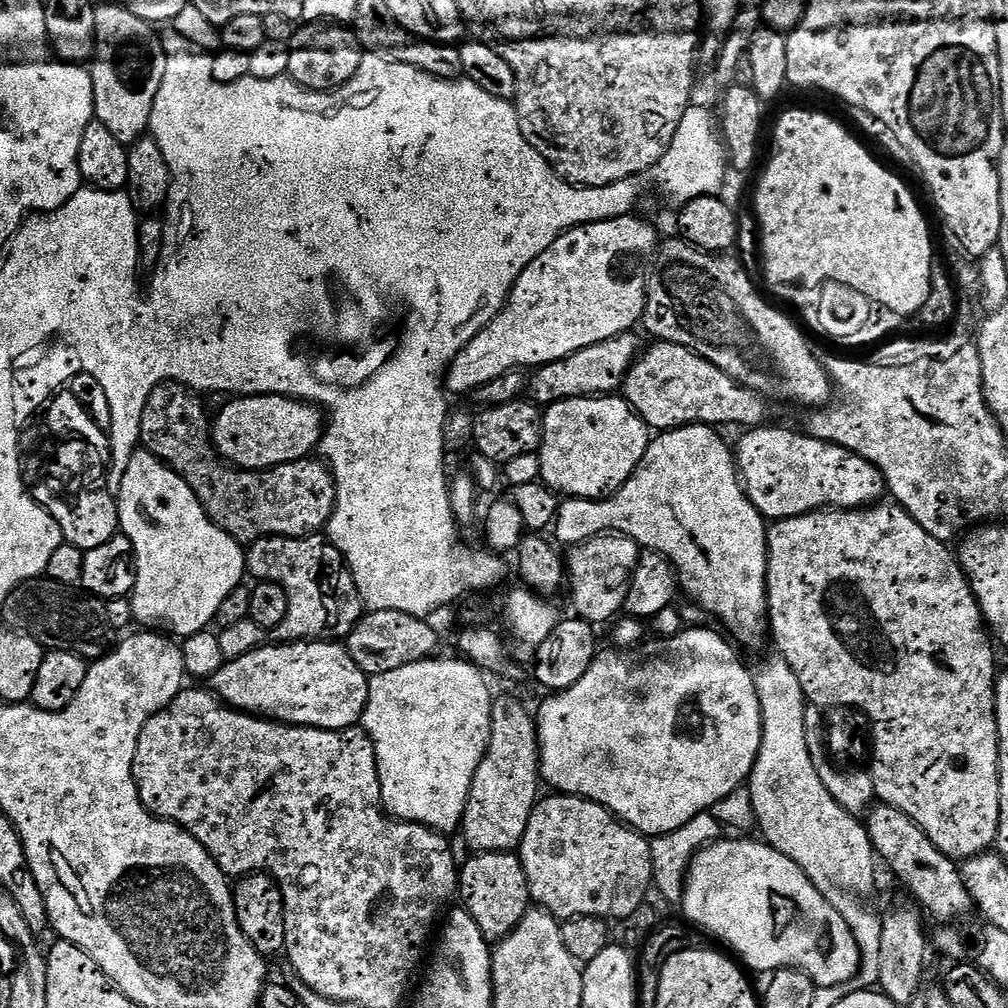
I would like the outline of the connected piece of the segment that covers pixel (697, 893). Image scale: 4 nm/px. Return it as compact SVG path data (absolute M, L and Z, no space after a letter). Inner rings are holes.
M721 838L697 852L684 881L682 909L685 914L697 929L705 928L710 935L725 940L737 952L735 955L745 969L771 974L781 968L797 968L809 976L817 989L851 985L860 972L860 951L850 926L846 926L846 918L842 918L840 911L786 854L756 840Z

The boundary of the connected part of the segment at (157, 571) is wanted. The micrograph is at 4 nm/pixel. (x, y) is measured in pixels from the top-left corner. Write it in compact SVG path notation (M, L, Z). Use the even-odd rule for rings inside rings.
M143 450L132 455L126 474L122 474L116 505L120 515L120 532L130 538L138 566L138 578L130 597L135 623L176 638L187 638L205 631L215 621L222 601L245 579L247 557L243 545L213 523L198 502L197 495L174 469Z

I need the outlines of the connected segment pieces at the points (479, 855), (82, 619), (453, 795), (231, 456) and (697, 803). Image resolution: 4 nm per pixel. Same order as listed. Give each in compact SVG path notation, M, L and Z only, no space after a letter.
M477 852L472 854L469 861L458 869L458 900L461 900L463 911L478 922L478 930L482 930L482 938L486 938L489 945L495 946L504 940L526 918L528 909L533 903L530 886L526 878L526 870L522 866L516 852Z
M37 578L19 584L12 597L2 606L3 623L18 632L30 634L48 650L66 650L89 662L101 660L113 647L114 633L108 625L105 601L79 587L62 586L47 578Z
M436 656L369 679L362 727L372 739L380 779L380 803L389 816L433 828L441 834L452 834L463 825L470 786L490 738L494 692L484 680L487 680L485 673L476 665L456 656Z
M238 396L227 402L229 404L211 421L212 446L221 460L234 468L242 468L246 472L267 472L269 468L307 460L320 447L320 439L324 436L326 427L326 416L311 402L291 396Z
M708 626L685 627L685 632L672 636L669 640L656 640L653 644L641 643L631 650L601 651L596 660L574 682L574 686L563 688L561 692L549 695L549 700L535 713L536 741L540 743L540 774L549 789L566 796L582 796L607 808L617 820L636 829L645 838L655 838L670 834L686 826L696 815L707 813L728 794L738 790L749 779L759 747L762 746L763 722L758 694L755 690L753 673L740 661L740 656L727 644L723 635L711 632Z

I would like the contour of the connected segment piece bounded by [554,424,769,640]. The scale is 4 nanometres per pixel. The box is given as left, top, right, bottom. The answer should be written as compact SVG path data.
M691 424L685 428L671 428L668 432L662 432L653 435L648 441L648 449L642 458L642 462L634 470L634 474L625 482L622 487L613 492L612 495L603 497L599 500L578 500L568 498L561 503L559 512L556 513L556 523L554 525L555 539L561 545L575 546L583 544L586 539L584 533L584 512L592 512L592 516L596 520L600 520L601 529L611 530L613 533L621 536L628 536L630 539L640 545L641 549L657 552L662 554L672 563L672 567L676 570L676 579L679 587L682 589L691 603L701 606L705 611L713 617L720 619L722 623L728 627L727 635L729 637L736 636L738 638L754 638L756 640L765 639L766 633L769 631L768 626L768 529L769 525L764 519L764 515L753 506L748 500L748 495L744 492L744 486L740 483L740 473L736 466L736 457L733 449L728 448L728 444L719 436L717 429L711 424Z

